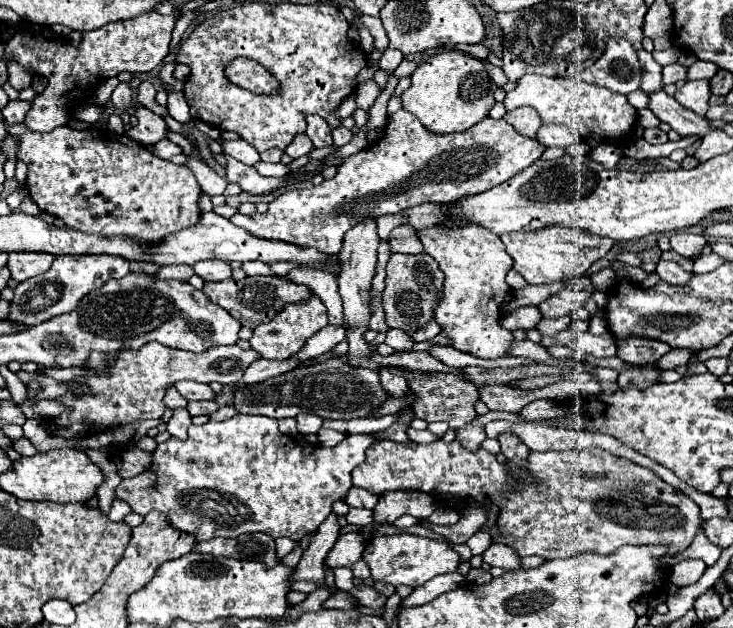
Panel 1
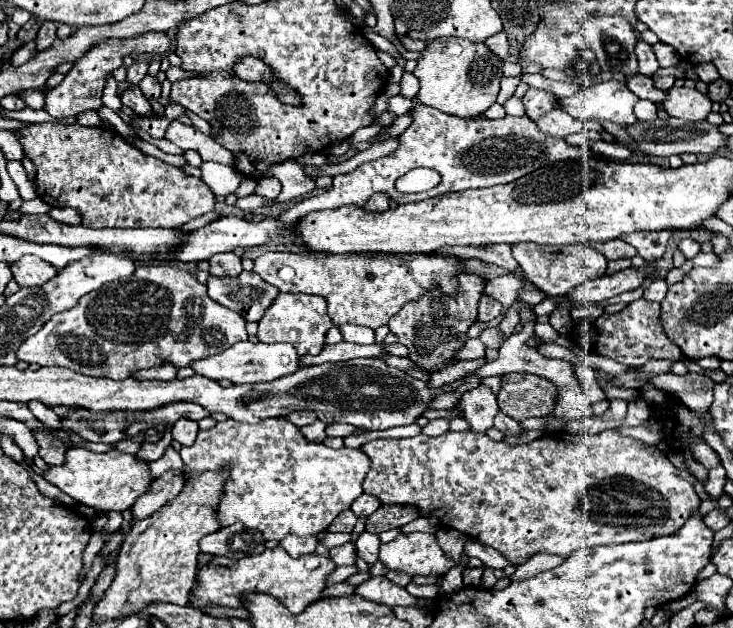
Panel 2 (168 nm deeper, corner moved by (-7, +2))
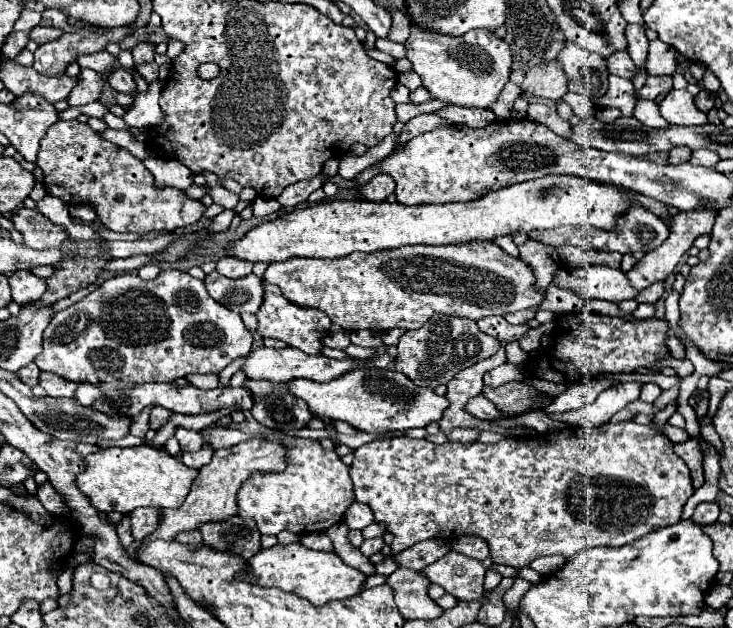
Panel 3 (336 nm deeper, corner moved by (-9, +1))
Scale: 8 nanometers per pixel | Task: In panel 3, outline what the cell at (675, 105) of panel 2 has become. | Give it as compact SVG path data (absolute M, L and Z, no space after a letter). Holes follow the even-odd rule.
M672 90L664 96L660 104L660 114L668 120L668 124L682 126L702 126L708 122L706 114L698 110L694 104L694 96L688 90Z

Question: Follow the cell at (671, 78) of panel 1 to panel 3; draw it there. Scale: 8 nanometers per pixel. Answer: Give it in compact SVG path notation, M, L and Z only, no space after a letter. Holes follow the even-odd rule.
M648 76L644 88L640 90L640 98L654 100L660 94L666 94L672 90L672 78L670 76Z

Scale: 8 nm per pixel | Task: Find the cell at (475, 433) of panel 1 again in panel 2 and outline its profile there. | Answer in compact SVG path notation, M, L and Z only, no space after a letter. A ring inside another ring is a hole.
M478 385L470 391L466 391L460 399L460 407L464 413L464 419L472 425L472 431L484 433L492 427L492 419L496 415L496 395L490 387Z

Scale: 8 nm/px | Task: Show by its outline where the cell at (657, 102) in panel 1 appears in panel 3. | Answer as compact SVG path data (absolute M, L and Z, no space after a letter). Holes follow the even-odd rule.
M616 52L606 62L608 62L608 72L614 76L622 76L626 80L632 80L636 76L636 66L630 60L628 52Z

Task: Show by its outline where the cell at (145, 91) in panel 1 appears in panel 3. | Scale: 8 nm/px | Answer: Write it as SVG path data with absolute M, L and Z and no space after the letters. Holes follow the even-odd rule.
M156 62L144 64L144 66L138 68L138 74L140 74L148 84L152 84L154 80L158 80L158 64L156 64Z

